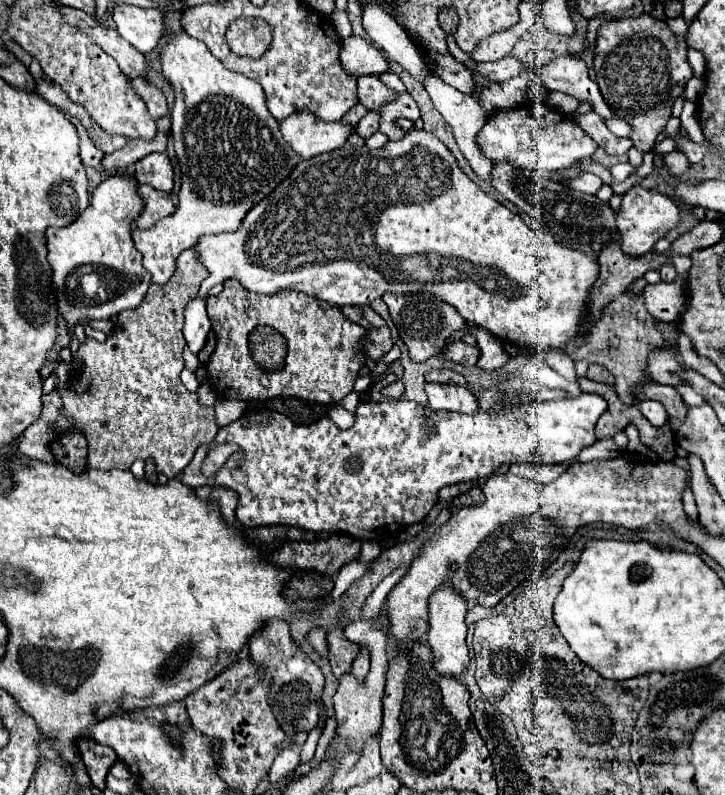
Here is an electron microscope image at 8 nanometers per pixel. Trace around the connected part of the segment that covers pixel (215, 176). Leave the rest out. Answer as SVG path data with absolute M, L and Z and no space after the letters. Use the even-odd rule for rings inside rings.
M185 31L169 33L159 53L163 77L175 91L175 103L171 111L171 137L175 141L175 153L181 169L179 205L173 215L159 219L149 229L133 229L133 241L143 255L143 267L151 273L151 281L165 285L175 269L175 259L181 251L191 249L201 235L219 235L237 231L245 213L263 197L267 197L299 163L299 157L285 145L279 123L269 115L263 89L257 81L247 79L241 73L229 71L217 57L211 55L205 43L193 39Z

